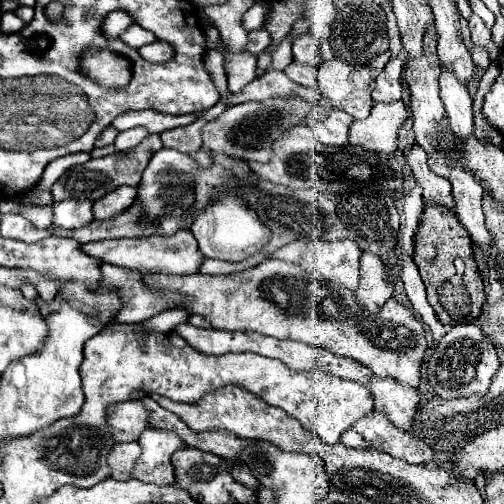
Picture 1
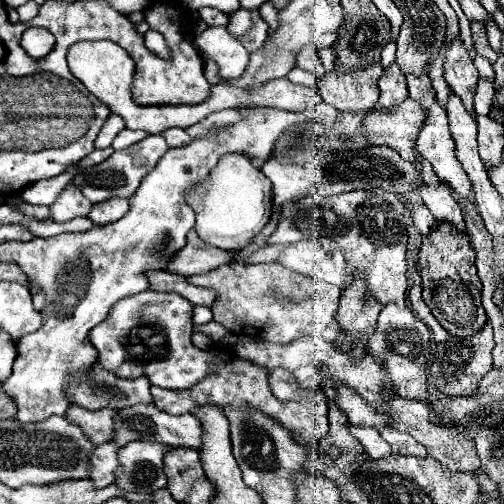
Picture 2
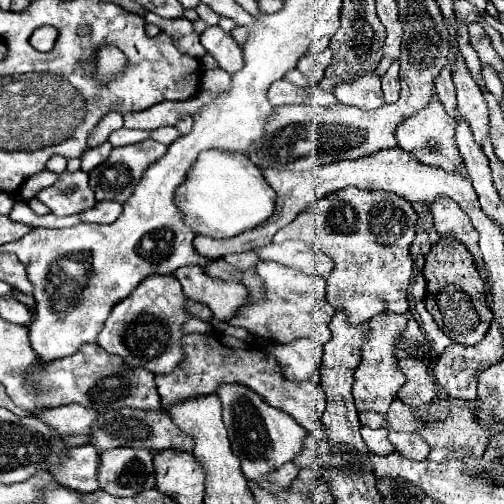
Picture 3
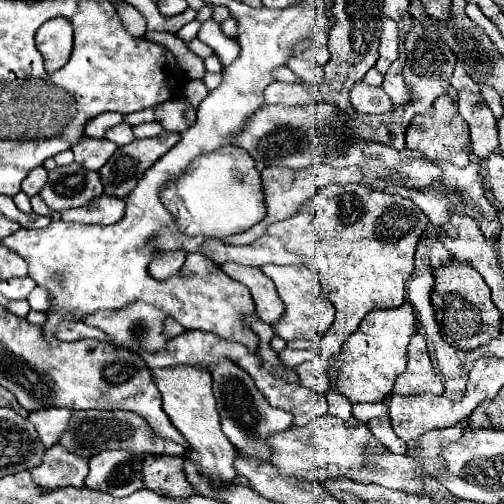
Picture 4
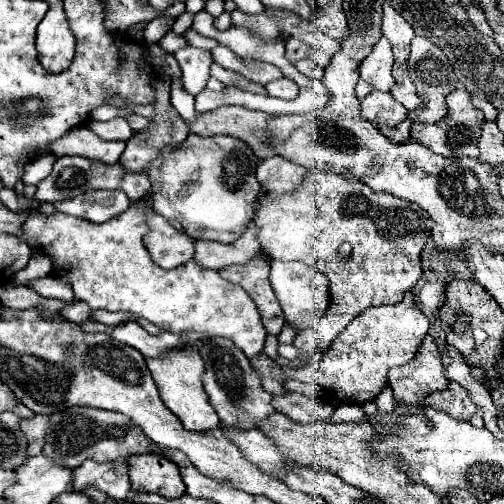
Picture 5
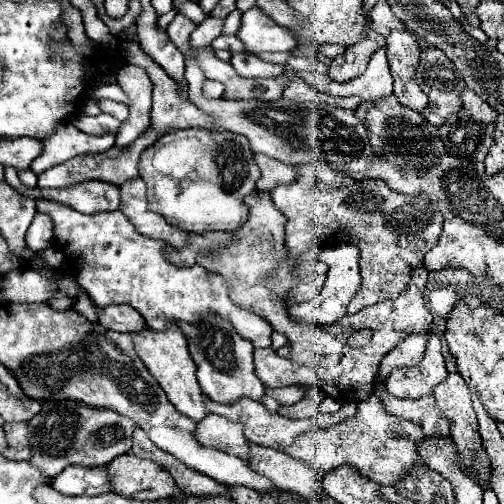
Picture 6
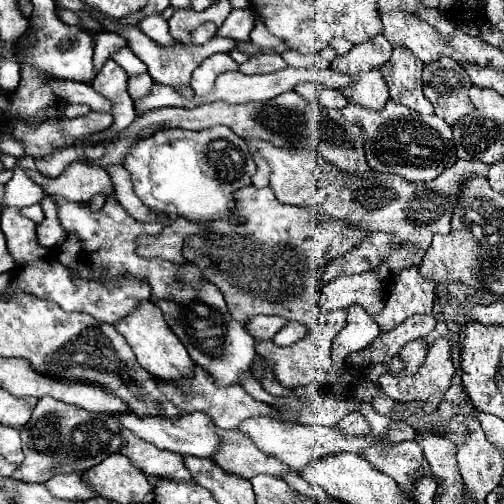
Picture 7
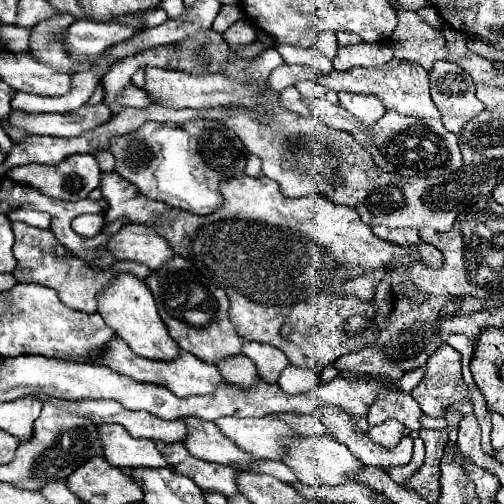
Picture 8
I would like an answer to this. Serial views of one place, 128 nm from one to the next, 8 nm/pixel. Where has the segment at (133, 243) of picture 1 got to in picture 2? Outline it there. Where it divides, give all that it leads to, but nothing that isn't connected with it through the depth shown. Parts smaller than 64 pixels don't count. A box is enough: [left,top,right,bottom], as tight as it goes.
[166,230,234,276]

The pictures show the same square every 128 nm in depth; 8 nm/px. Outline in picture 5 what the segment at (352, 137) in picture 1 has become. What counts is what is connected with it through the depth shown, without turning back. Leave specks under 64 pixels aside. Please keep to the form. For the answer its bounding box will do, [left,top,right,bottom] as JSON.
[410,90,484,158]

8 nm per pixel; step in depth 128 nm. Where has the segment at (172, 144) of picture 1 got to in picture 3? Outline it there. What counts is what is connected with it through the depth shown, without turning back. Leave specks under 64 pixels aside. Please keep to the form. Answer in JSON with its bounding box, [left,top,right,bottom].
[150,128,180,146]

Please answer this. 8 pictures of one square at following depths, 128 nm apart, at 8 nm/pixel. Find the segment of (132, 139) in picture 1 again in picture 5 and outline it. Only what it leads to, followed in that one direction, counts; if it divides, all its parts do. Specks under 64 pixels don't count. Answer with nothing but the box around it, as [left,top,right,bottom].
[88,117,134,142]

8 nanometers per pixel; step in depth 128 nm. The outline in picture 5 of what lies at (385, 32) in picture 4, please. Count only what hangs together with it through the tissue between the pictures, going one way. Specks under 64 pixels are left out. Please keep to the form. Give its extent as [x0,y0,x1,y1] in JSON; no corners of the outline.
[360,38,394,92]

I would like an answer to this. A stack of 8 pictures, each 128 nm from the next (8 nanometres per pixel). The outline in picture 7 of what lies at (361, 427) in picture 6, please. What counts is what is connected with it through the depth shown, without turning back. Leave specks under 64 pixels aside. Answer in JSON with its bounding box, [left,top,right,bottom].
[240,402,396,472]

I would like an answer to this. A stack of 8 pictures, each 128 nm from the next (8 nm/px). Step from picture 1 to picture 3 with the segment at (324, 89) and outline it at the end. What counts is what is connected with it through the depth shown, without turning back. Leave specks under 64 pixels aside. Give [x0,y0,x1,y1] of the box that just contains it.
[330,70,384,110]

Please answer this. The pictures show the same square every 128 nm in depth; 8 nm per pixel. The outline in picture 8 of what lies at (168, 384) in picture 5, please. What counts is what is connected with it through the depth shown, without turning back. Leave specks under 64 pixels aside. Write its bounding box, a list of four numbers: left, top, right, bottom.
[98,276,180,362]

